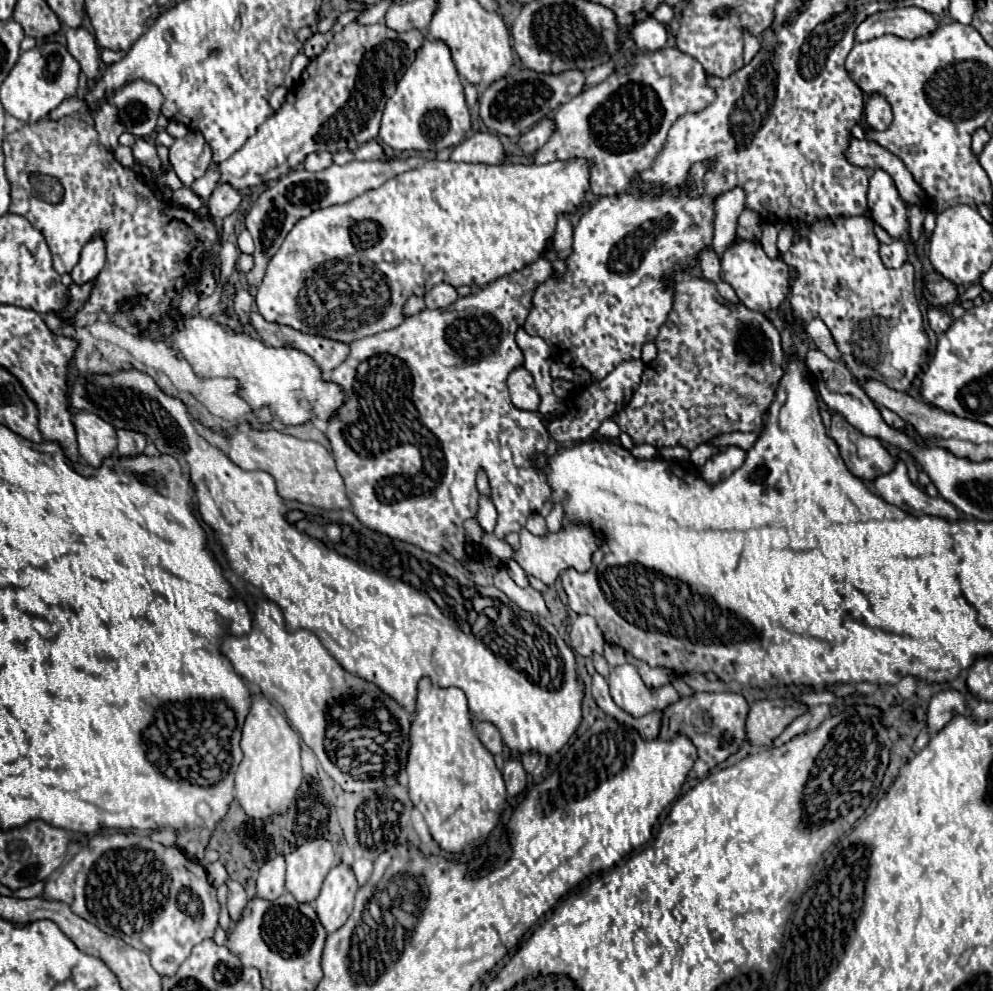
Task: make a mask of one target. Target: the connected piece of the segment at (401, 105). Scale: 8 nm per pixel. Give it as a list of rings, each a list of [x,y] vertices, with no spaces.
[[[425,38],[421,48],[417,48],[417,56],[413,64],[407,68],[403,78],[397,82],[395,94],[387,100],[387,106],[383,110],[379,138],[383,140],[383,144],[391,146],[393,150],[443,150],[443,148],[457,146],[465,138],[469,128],[471,128],[469,108],[465,104],[463,84],[451,60],[451,52],[445,42]]]

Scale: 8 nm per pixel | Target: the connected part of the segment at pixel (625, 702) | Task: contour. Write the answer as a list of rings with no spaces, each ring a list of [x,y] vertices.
[[[621,664],[611,670],[609,688],[613,702],[635,718],[641,718],[655,710],[665,710],[669,704],[679,700],[679,694],[671,684],[665,686],[665,692],[647,688],[637,668],[631,664]]]

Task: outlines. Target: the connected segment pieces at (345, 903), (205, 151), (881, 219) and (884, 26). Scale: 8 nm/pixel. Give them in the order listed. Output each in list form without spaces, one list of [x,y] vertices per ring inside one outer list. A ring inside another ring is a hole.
[[[337,864],[323,880],[321,892],[315,900],[315,912],[327,932],[335,932],[345,924],[353,910],[353,900],[359,884],[347,864]]]
[[[189,130],[185,138],[175,140],[175,144],[169,148],[169,160],[179,180],[189,186],[207,172],[211,164],[211,148],[201,132]]]
[[[875,170],[869,178],[869,214],[871,218],[887,230],[887,234],[895,240],[909,240],[909,218],[907,218],[907,204],[901,200],[893,178],[883,172]]]
[[[895,8],[869,16],[857,28],[857,42],[865,42],[883,34],[895,34],[899,38],[921,38],[937,30],[939,22],[923,8]]]

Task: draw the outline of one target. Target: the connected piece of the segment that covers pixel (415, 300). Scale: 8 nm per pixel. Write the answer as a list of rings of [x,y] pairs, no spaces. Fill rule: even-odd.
[[[411,296],[411,298],[405,302],[405,316],[413,316],[413,314],[421,312],[423,308],[425,308],[423,298],[419,298],[419,296]]]

